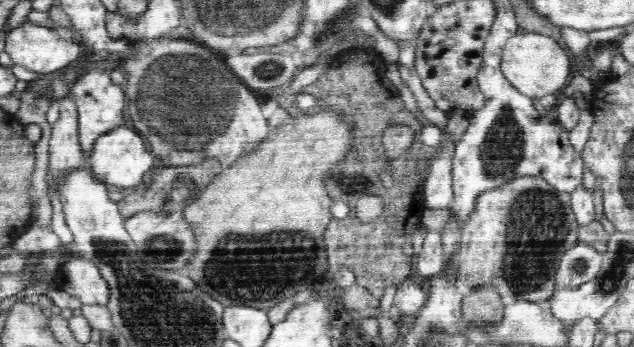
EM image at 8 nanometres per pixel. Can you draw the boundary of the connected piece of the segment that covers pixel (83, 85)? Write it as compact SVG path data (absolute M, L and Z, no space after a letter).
M92 68L72 85L69 89L69 95L76 100L79 126L78 138L81 141L82 153L91 153L93 144L100 135L125 124L125 119L122 118L123 107L125 107L125 90L122 85L113 84L109 73Z

